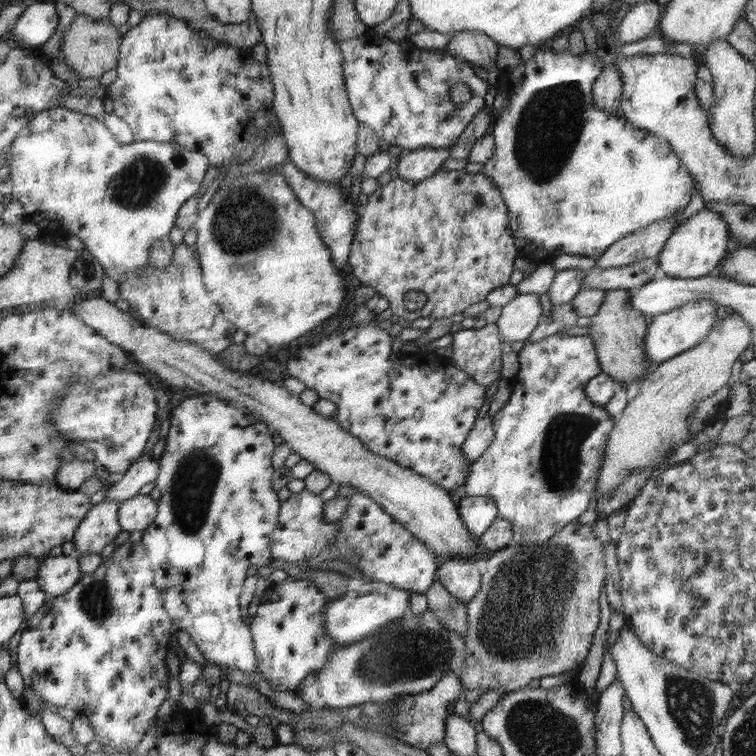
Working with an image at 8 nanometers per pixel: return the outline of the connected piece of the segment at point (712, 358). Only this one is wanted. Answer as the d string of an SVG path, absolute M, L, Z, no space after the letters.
M738 313L717 320L711 334L699 346L691 348L667 363L662 363L640 382L638 395L614 418L615 426L607 440L606 459L592 503L598 497L618 491L620 483L632 471L652 466L668 447L677 448L691 438L691 418L700 402L726 387L734 362L754 343L753 329Z

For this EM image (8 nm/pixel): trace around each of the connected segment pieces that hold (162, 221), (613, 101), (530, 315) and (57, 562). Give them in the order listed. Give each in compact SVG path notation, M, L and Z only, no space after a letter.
M61 107L40 112L19 132L18 138L15 139L15 142L9 148L7 162L10 165L10 176L8 179L13 185L11 194L14 199L24 205L26 218L31 217L39 227L44 228L48 225L52 230L60 230L60 232L66 232L66 234L78 236L85 244L85 249L91 252L92 256L95 256L96 260L103 266L106 275L116 280L116 282L118 282L118 279L124 279L124 275L134 273L134 271L140 270L140 267L146 267L150 264L152 247L160 239L167 238L170 229L175 226L174 221L178 215L179 208L186 200L192 198L194 194L200 191L206 176L206 170L211 166L208 157L204 153L190 151L175 142L161 143L154 140L144 140L144 142L135 140L130 144L120 144L120 141L117 141L115 135L112 134L111 129L104 125L102 120Z
M608 64L602 75L594 83L594 104L603 112L619 114L623 100L622 74L616 72L614 66Z
M516 294L516 298L512 302L503 306L502 314L495 323L505 347L508 348L510 343L520 342L520 340L526 342L532 331L538 326L538 320L543 318L543 316L544 313L542 312L538 294Z
M76 554L50 556L43 560L36 582L47 597L66 595L82 578Z

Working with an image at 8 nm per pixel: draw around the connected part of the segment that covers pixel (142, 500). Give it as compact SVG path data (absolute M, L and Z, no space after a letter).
M136 495L120 503L119 520L128 533L144 531L154 523L158 512L157 500L150 495Z

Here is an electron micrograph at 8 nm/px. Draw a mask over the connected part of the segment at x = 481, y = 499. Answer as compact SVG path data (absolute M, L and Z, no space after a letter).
M489 496L462 497L458 503L458 508L468 531L479 539L499 517L496 503Z

